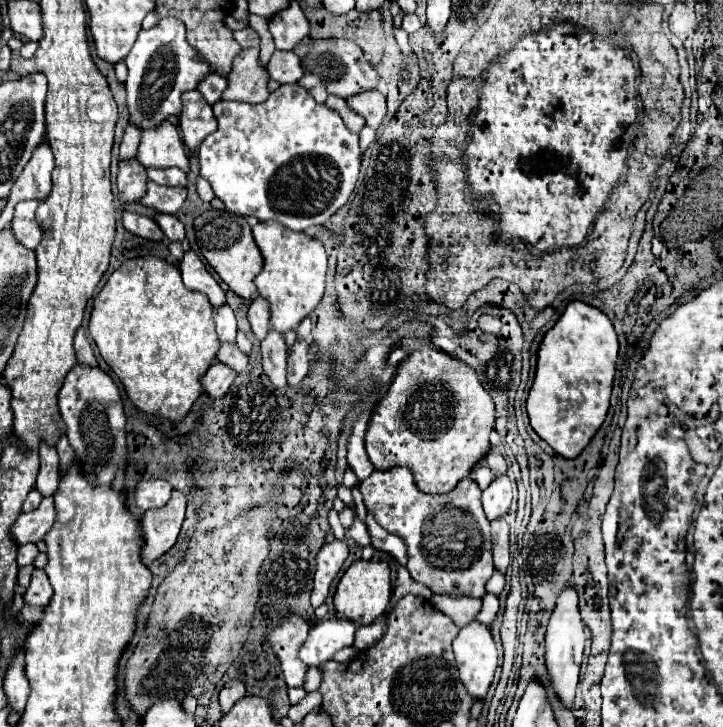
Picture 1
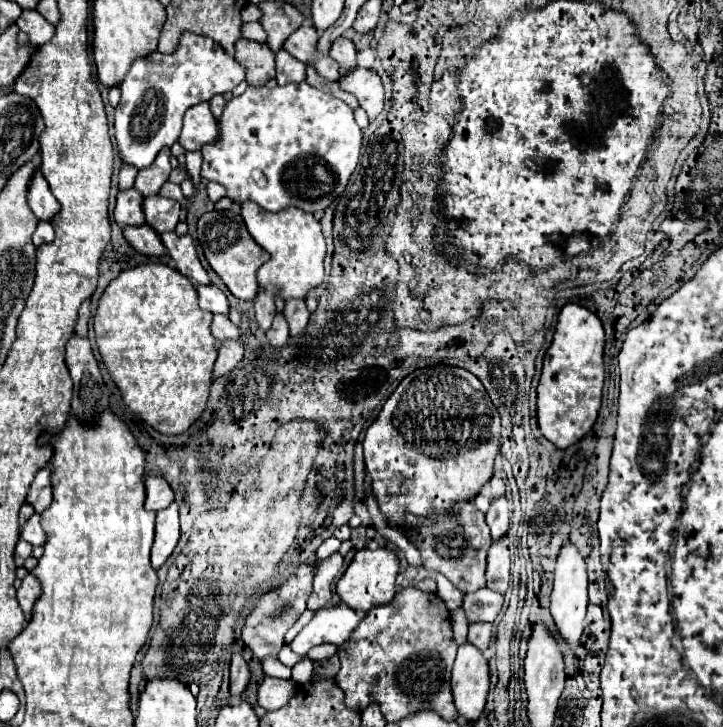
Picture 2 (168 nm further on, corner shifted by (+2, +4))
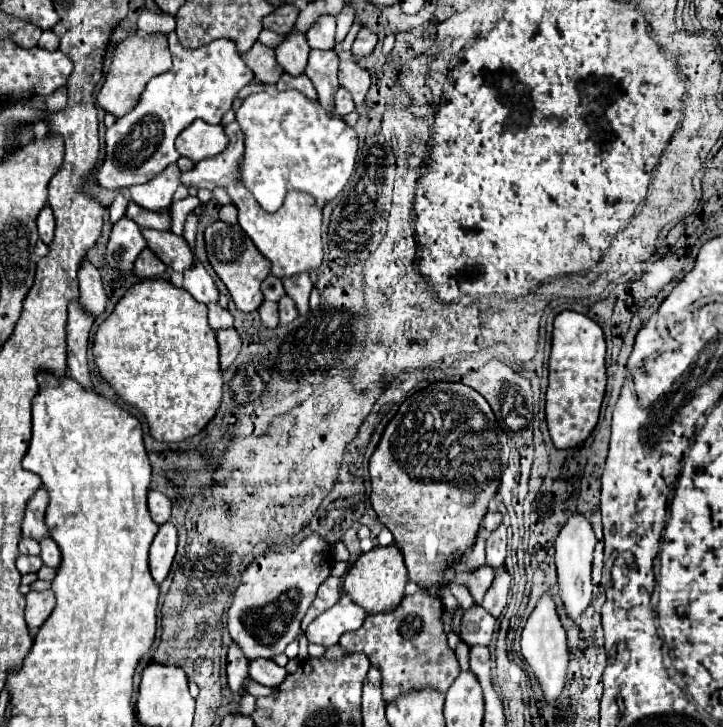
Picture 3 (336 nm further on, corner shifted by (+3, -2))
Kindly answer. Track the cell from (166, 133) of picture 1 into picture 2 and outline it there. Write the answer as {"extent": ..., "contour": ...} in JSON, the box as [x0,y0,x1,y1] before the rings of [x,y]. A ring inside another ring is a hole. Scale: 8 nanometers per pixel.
{"extent":[134,148,172,196],"contour":[[[164,148],[164,152],[160,152],[160,156],[156,156],[156,160],[154,160],[152,166],[144,168],[144,172],[138,172],[136,182],[134,182],[134,188],[142,196],[154,196],[164,186],[164,182],[168,182],[170,172],[172,172],[170,150]]]}

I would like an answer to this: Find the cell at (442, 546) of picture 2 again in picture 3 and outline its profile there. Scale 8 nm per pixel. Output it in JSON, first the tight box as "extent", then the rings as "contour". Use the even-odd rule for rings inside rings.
{"extent":[451,558,495,604],"contour":[[[457,558],[455,562],[451,562],[451,570],[453,570],[453,580],[455,580],[457,584],[467,586],[469,592],[471,592],[471,596],[475,598],[475,602],[481,604],[487,588],[489,588],[491,582],[493,582],[495,570],[493,570],[491,566],[487,566],[487,564],[483,564],[483,566],[479,566],[479,568],[471,570],[471,572],[467,572],[467,570],[465,570],[465,562],[463,562],[461,558]]]}

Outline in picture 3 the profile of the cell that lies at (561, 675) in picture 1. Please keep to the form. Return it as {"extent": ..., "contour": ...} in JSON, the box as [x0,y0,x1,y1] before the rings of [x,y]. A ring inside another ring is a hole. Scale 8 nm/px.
{"extent":[555,514,597,622],"contour":[[[573,514],[567,524],[561,528],[557,542],[555,542],[555,564],[557,564],[557,584],[559,584],[559,598],[565,606],[567,616],[573,622],[579,622],[581,614],[585,612],[585,608],[591,604],[591,554],[593,554],[593,546],[597,544],[597,538],[591,530],[591,524],[587,522],[587,518],[583,518],[581,514]]]}

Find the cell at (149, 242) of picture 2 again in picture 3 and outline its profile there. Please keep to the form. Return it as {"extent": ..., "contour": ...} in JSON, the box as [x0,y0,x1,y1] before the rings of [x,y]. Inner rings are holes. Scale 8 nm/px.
{"extent":[133,248,165,278],"contour":[[[145,248],[145,250],[141,250],[139,258],[135,260],[133,272],[141,278],[157,278],[165,272],[165,264],[155,254],[151,254],[151,250]]]}

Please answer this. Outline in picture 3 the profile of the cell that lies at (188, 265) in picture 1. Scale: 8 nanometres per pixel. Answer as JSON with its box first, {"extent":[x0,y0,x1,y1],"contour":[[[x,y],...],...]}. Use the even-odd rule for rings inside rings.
{"extent":[143,230,195,272],"contour":[[[143,230],[143,236],[147,240],[147,246],[159,256],[159,260],[171,266],[175,272],[191,270],[191,266],[195,264],[193,252],[183,236],[159,230]]]}

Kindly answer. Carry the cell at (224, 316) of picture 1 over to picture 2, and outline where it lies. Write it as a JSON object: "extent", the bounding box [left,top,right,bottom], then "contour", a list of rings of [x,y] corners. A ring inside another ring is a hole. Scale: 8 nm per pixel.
{"extent":[196,284,228,314],"contour":[[[196,284],[198,290],[198,298],[200,298],[200,308],[210,310],[210,312],[220,312],[220,314],[228,314],[228,298],[226,294],[216,288],[214,284]]]}

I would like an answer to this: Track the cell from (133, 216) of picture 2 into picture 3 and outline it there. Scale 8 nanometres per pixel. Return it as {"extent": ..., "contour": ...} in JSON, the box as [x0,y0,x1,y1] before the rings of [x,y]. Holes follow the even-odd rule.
{"extent":[105,216,147,272],"contour":[[[123,216],[119,222],[113,224],[105,260],[109,266],[121,272],[133,272],[133,262],[145,246],[147,244],[143,242],[141,228],[135,222],[131,222],[131,218]]]}

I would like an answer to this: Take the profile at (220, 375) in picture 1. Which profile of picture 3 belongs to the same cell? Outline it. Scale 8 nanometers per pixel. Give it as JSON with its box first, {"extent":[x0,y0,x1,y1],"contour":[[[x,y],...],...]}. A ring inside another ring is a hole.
{"extent":[217,330,241,370],"contour":[[[221,330],[217,334],[217,342],[219,342],[221,370],[227,370],[231,366],[231,362],[237,358],[239,350],[241,350],[241,338],[235,330]]]}

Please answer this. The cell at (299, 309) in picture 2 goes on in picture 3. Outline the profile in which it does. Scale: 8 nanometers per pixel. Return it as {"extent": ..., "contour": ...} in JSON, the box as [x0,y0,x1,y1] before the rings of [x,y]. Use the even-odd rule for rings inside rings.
{"extent":[283,274,313,316],"contour":[[[297,274],[297,276],[285,278],[283,286],[285,286],[285,292],[293,298],[297,312],[301,316],[307,314],[309,312],[309,294],[313,290],[313,282],[311,282],[309,274]]]}

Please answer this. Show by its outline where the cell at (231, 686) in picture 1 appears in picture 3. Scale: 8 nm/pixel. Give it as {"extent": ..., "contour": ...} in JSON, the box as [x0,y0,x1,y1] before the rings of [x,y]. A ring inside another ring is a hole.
{"extent":[227,644,249,692],"contour":[[[231,644],[229,654],[227,654],[227,678],[229,678],[229,688],[233,692],[239,692],[243,684],[249,678],[249,660],[243,656],[241,648],[237,644]]]}

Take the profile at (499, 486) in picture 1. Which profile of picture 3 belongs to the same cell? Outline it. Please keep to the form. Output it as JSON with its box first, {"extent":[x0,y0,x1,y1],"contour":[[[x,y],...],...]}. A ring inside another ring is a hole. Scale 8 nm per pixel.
{"extent":[487,524,507,568],"contour":[[[499,524],[487,538],[487,564],[493,568],[501,568],[505,564],[505,550],[507,550],[507,526]]]}

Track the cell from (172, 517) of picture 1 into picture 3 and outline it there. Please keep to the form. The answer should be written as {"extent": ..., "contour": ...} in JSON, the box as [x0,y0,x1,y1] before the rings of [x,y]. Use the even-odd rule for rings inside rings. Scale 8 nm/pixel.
{"extent":[149,522,177,584],"contour":[[[165,522],[163,526],[159,526],[159,532],[149,552],[151,576],[157,584],[161,584],[167,578],[175,550],[177,550],[177,528],[173,522]]]}

